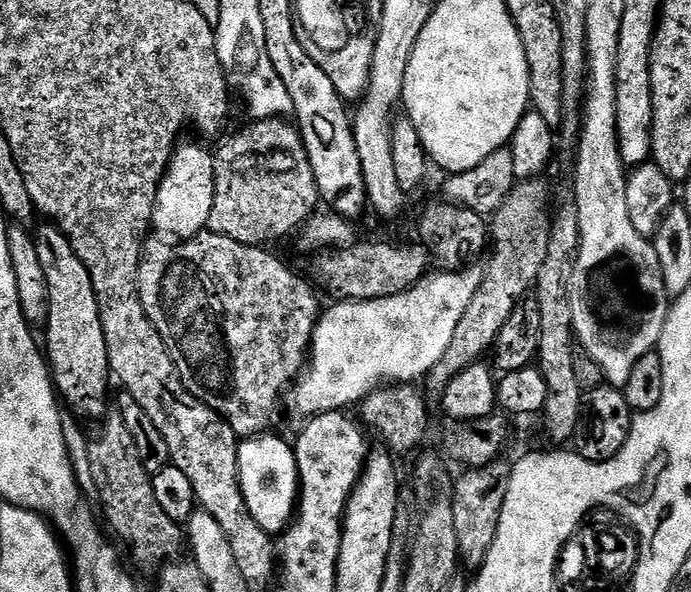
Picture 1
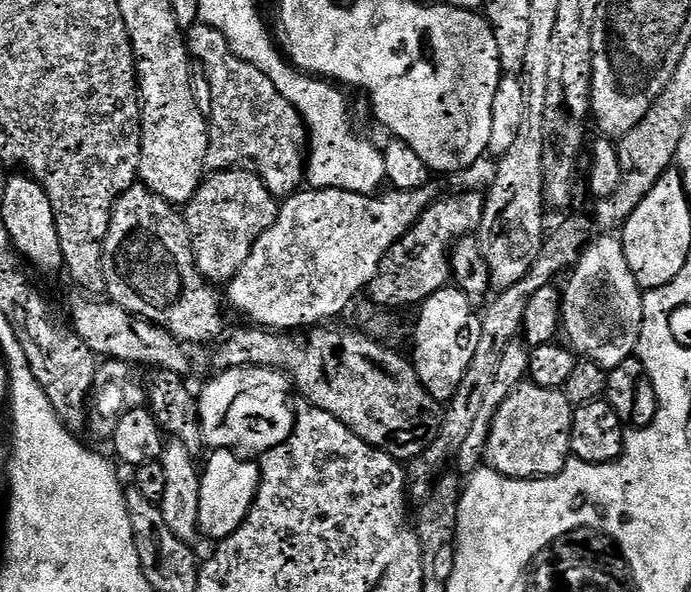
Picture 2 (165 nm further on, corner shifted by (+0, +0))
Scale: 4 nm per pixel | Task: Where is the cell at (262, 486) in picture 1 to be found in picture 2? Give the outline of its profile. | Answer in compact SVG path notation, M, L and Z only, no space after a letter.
M215 449L210 455L210 461L201 473L200 530L214 540L222 541L233 536L248 520L261 489L262 470L255 461L243 458L231 449Z

